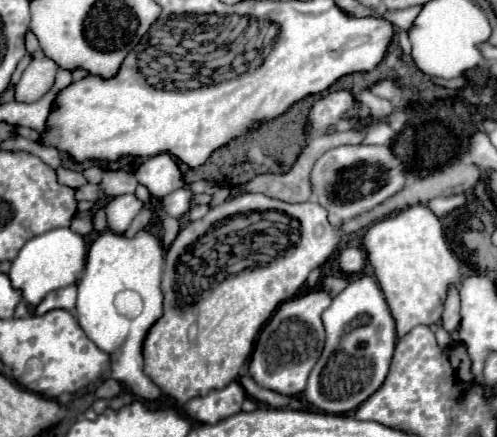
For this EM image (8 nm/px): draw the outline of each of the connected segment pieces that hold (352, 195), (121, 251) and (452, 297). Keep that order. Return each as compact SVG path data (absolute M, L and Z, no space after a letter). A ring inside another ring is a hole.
M390 145L336 147L326 151L312 169L314 201L318 201L328 211L328 221L332 225L340 225L342 221L352 219L358 213L364 213L392 197L396 191L400 191L404 179L406 179L404 165L390 151Z
M104 231L88 249L86 269L78 285L76 301L78 323L98 349L110 353L114 379L124 381L136 397L150 403L168 399L162 389L142 373L142 341L152 323L162 315L162 267L164 249L150 231L138 231L132 239L114 231ZM128 293L136 297L136 303L124 301Z
M452 287L448 291L448 299L446 299L444 315L442 315L442 327L448 333L454 333L458 325L460 325L460 297L458 297L458 289Z

